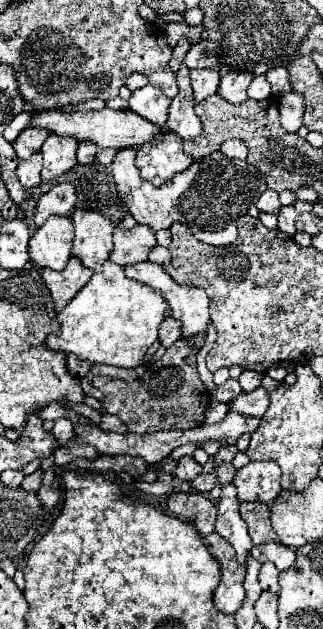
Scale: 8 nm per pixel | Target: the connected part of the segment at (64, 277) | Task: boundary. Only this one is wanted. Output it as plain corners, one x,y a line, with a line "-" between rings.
71,256
65,270
55,272
55,270
43,268
41,276
43,276
43,282
45,282
47,290
51,292
55,310
61,312
69,304
69,300
73,300
73,296
89,282
93,272
83,268
81,262
75,256

